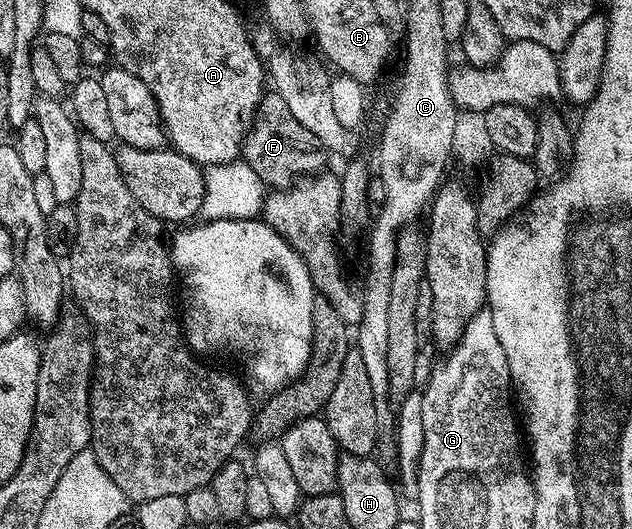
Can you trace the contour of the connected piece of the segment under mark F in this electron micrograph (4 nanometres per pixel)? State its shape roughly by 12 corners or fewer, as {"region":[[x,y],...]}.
{"region":[[271,91],[241,157],[264,185],[324,168],[325,150]]}

